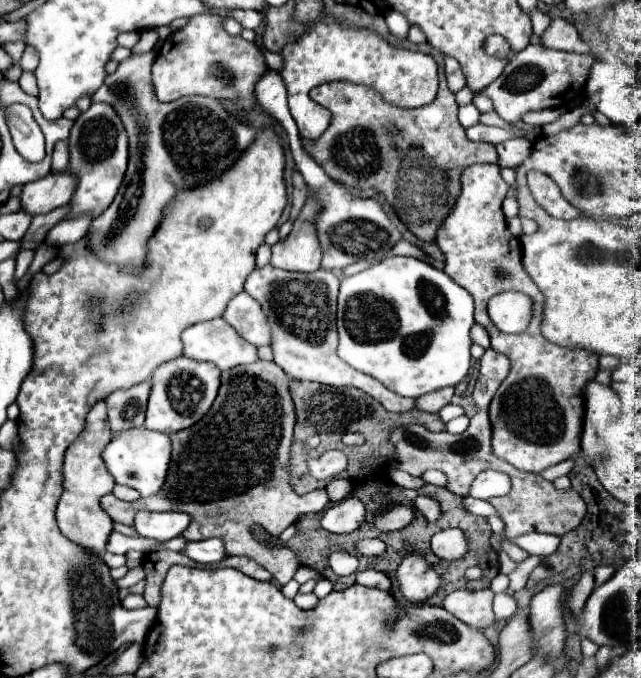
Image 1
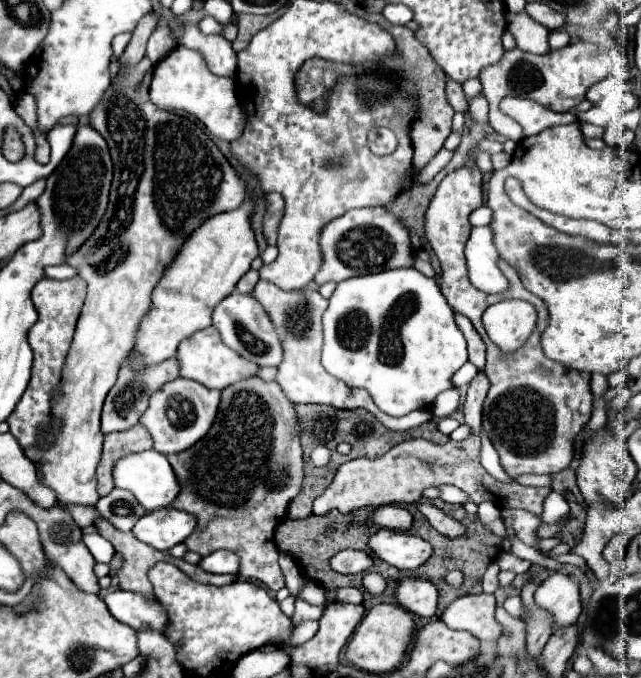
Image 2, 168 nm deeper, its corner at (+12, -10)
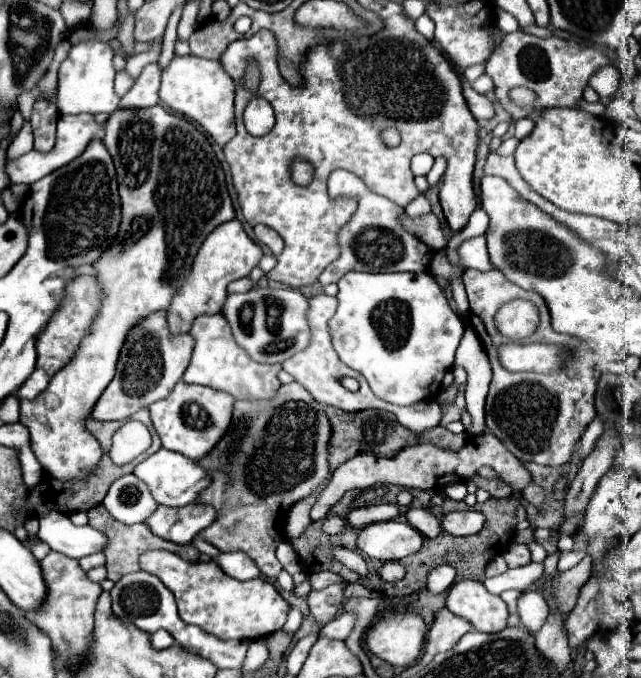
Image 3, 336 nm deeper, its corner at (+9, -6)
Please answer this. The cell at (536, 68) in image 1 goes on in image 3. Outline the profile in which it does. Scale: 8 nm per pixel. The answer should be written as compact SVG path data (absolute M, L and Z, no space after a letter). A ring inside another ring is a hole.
M521 30L505 34L501 44L495 48L491 58L485 64L485 74L491 76L495 82L495 96L505 112L511 114L511 120L517 122L527 116L523 108L517 108L511 104L507 92L515 86L531 88L537 94L537 104L543 108L553 106L567 106L567 108L579 108L579 102L583 98L583 90L587 88L587 82L591 74L595 74L599 68L613 64L611 58L589 44L581 44L575 40L563 40L563 38L537 38L531 34L525 34Z

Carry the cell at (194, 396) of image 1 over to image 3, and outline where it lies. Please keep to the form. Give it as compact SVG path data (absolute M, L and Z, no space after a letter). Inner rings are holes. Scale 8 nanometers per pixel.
M181 380L177 382L177 386L167 398L151 404L149 412L163 448L197 460L197 458L203 458L225 434L231 422L233 402L235 398L231 398L231 394L227 392L219 392L207 386L187 384Z

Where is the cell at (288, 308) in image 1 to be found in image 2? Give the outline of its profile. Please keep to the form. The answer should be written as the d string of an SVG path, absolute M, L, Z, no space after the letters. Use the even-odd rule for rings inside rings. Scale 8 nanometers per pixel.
M260 280L254 288L254 298L272 314L272 322L276 322L276 330L280 330L280 340L284 342L284 362L278 366L278 376L276 382L282 386L286 392L288 400L294 404L328 404L340 410L354 410L354 408L364 408L372 412L388 430L410 430L416 426L422 426L424 422L432 420L432 412L428 408L414 410L406 416L394 418L384 414L378 406L374 406L370 394L364 388L348 388L344 382L328 374L320 362L320 352L322 352L322 314L328 308L328 300L320 296L320 292L304 288L304 290L294 290L286 292L274 286L272 282Z

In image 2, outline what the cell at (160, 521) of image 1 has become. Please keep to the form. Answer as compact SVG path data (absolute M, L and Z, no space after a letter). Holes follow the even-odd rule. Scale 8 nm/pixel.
M158 508L142 516L132 532L142 542L156 546L158 550L168 550L176 544L182 544L192 534L194 528L196 528L194 514L174 508Z

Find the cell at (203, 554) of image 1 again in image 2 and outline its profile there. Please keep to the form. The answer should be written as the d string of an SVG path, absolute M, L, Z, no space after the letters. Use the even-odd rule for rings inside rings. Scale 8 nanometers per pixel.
M218 550L200 560L200 568L212 574L230 574L234 578L240 576L240 558L230 550Z

